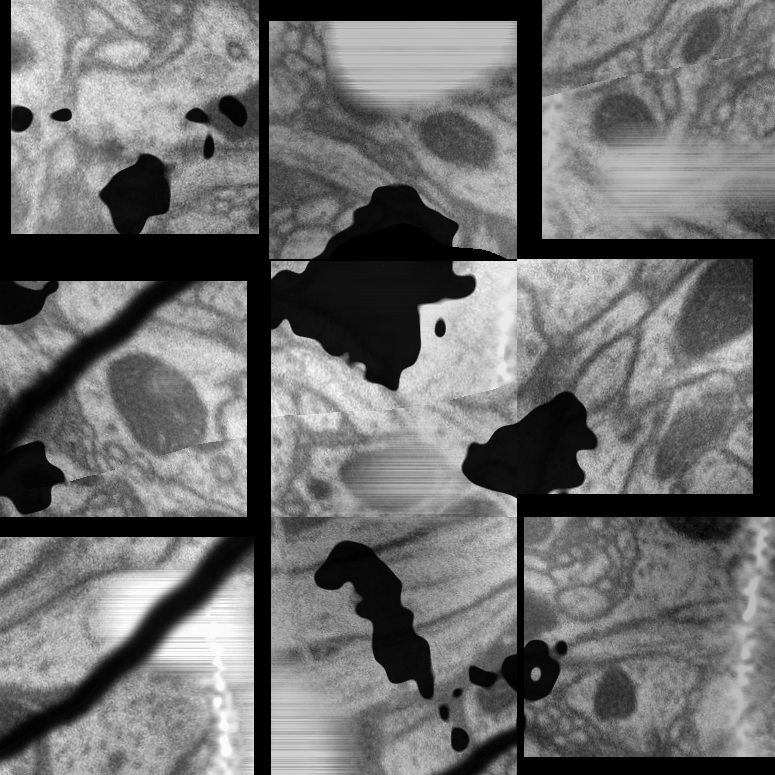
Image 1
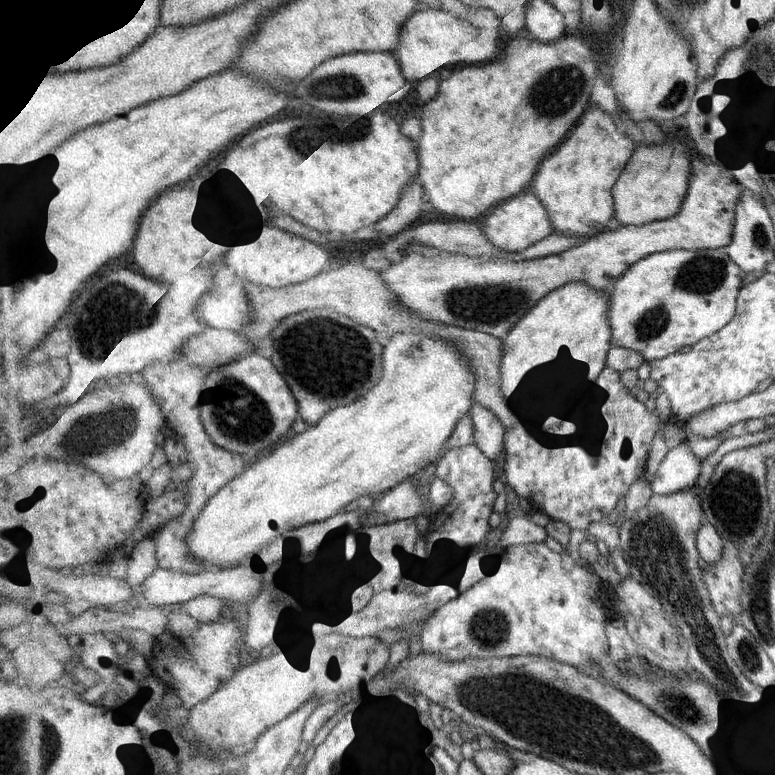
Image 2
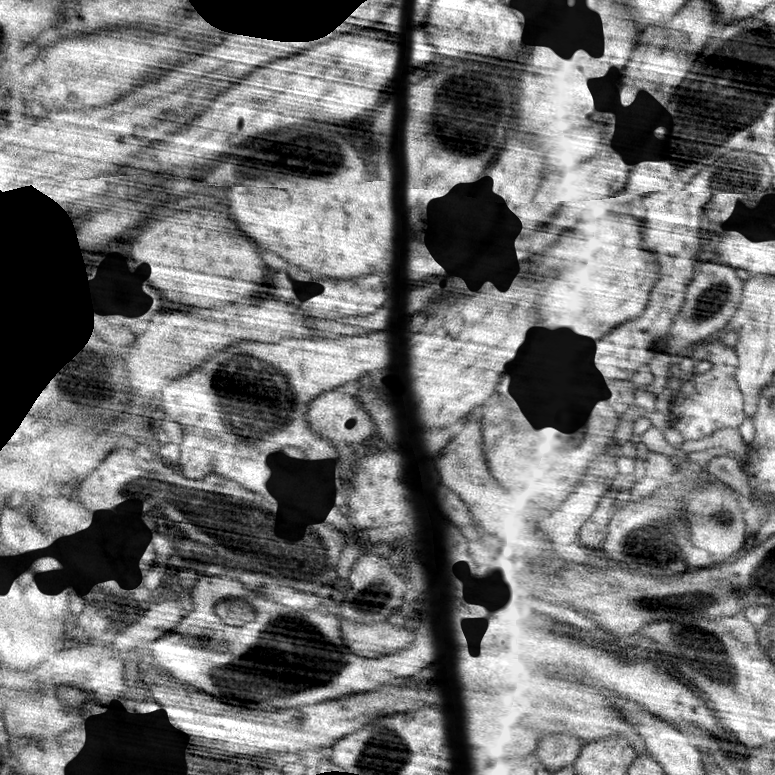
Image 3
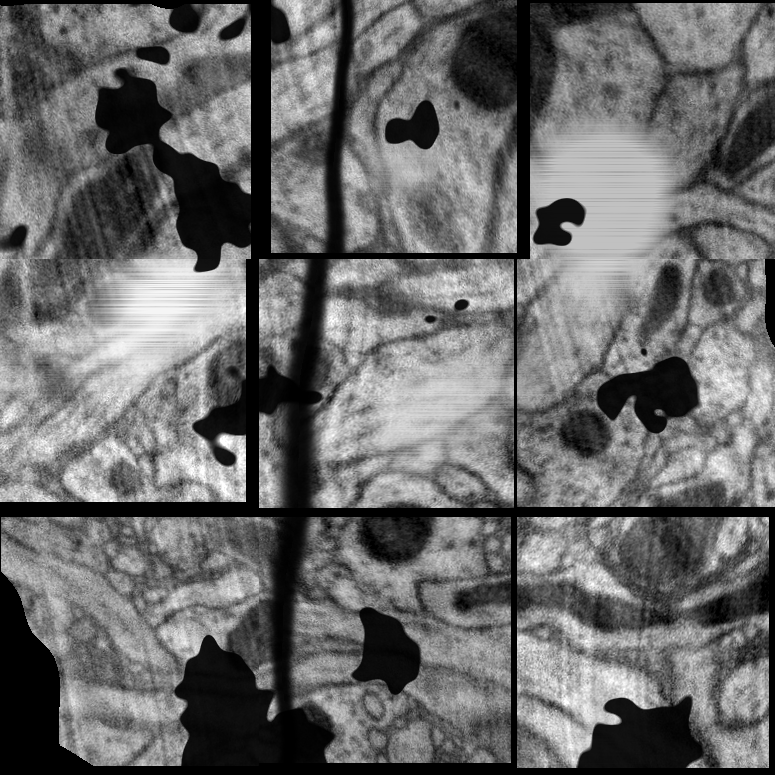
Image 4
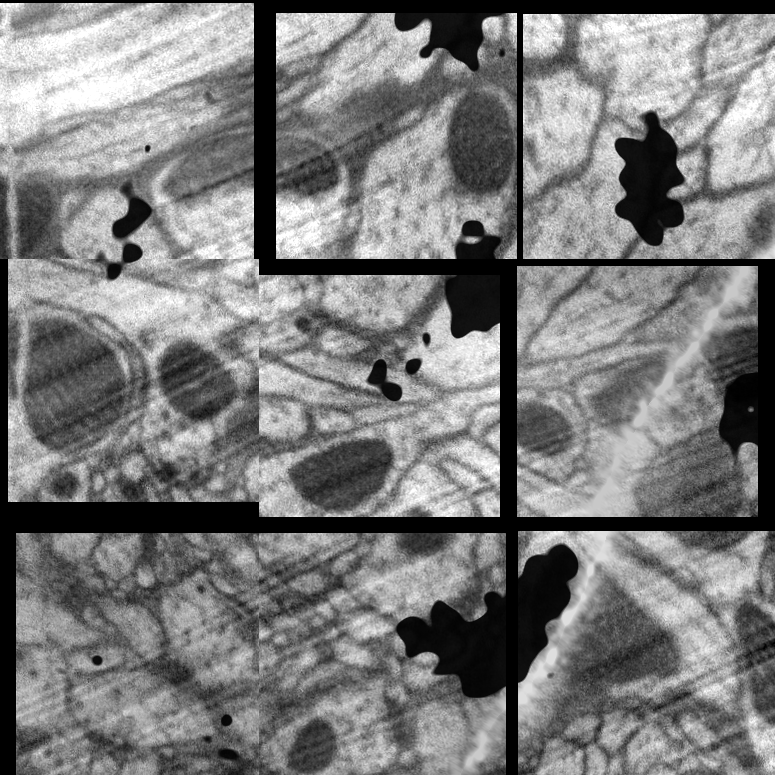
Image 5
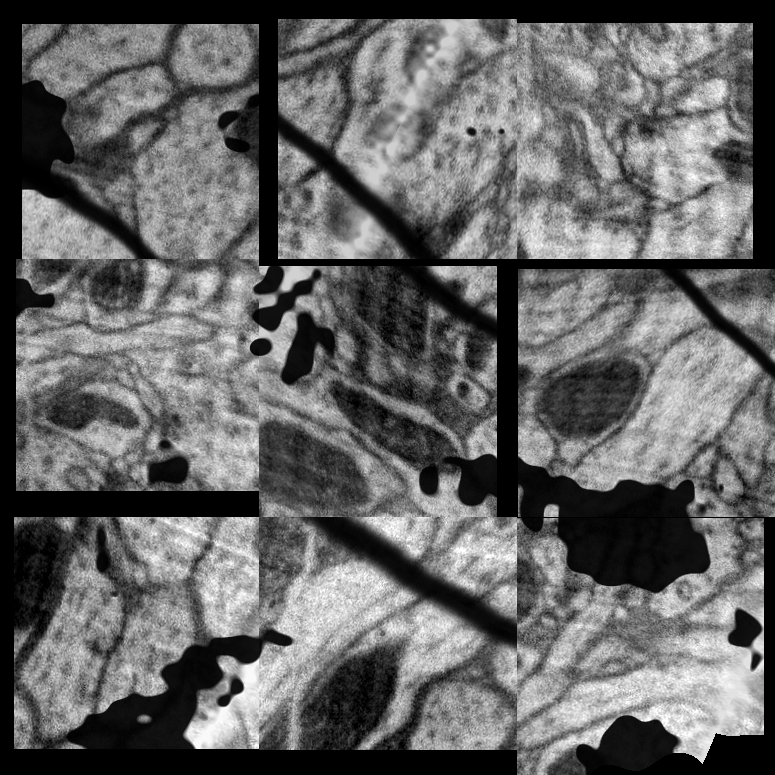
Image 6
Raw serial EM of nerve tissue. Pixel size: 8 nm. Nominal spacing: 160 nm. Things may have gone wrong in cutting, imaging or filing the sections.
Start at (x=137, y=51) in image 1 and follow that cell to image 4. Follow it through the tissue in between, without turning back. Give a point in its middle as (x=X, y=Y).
(x=241, y=583)

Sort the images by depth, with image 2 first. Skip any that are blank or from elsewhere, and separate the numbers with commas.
2, 6, 4, 3, 1, 5

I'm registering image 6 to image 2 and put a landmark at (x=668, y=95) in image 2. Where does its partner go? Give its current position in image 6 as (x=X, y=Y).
(x=165, y=570)

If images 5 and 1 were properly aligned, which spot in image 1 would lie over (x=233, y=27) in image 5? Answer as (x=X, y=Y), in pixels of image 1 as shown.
(x=494, y=567)

